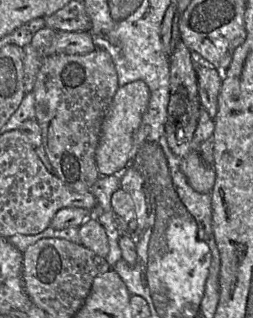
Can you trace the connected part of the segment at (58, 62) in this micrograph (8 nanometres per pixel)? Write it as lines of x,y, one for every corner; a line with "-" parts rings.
95,49
88,54
54,54
44,57
32,90
34,119
42,132
42,147
54,169
54,173
66,186
78,193
92,192
101,177
96,165
96,149
106,112
119,88
116,69
109,53

